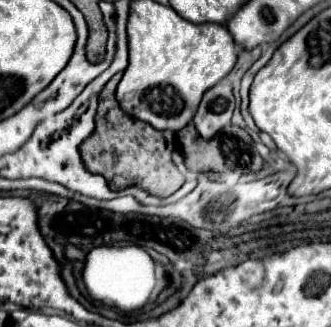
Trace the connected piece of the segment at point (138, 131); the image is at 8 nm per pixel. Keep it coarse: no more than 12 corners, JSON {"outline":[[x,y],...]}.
{"outline":[[99,93],[95,131],[79,145],[113,191],[169,197],[185,183],[175,135],[131,119]]}

